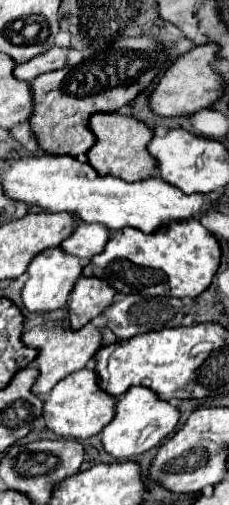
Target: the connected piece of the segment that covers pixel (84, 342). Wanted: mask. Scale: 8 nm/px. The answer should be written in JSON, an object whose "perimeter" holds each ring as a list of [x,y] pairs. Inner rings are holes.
{"perimeter":[[[92,322],[86,324],[80,330],[72,330],[66,324],[56,326],[34,326],[24,332],[24,340],[28,346],[38,348],[40,354],[36,358],[36,366],[40,370],[38,382],[34,384],[34,394],[44,398],[62,378],[66,378],[70,372],[76,372],[80,368],[86,368],[86,362],[96,356],[96,352],[102,348],[102,332]]]}

